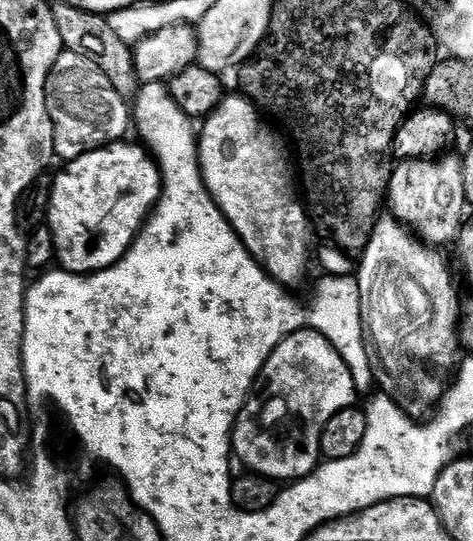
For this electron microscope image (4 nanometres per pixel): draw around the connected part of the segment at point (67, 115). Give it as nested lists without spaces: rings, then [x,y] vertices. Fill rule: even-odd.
[[[68,52],[62,53],[52,68],[45,88],[46,110],[54,128],[54,148],[58,159],[68,162],[87,151],[122,141],[131,122],[131,110],[108,78],[96,65]]]

